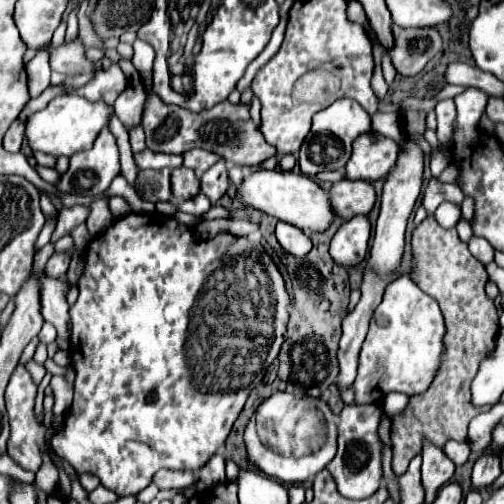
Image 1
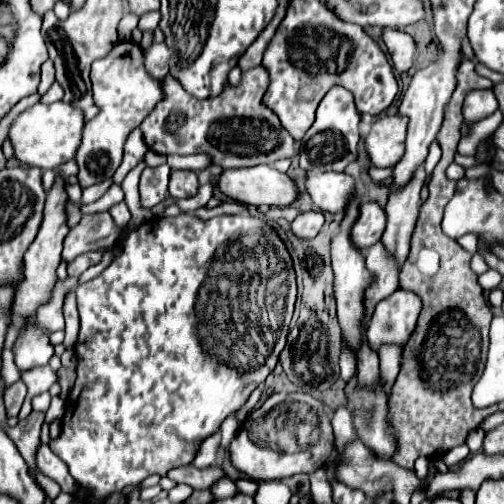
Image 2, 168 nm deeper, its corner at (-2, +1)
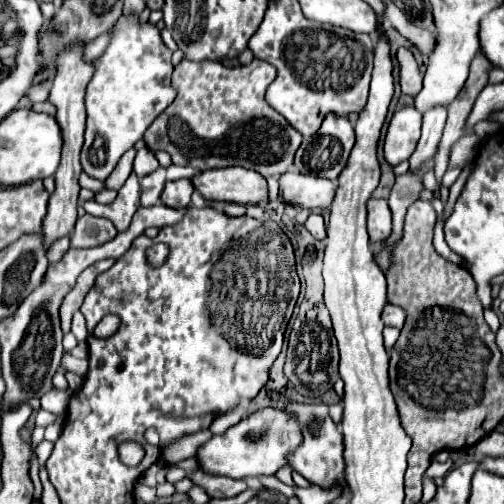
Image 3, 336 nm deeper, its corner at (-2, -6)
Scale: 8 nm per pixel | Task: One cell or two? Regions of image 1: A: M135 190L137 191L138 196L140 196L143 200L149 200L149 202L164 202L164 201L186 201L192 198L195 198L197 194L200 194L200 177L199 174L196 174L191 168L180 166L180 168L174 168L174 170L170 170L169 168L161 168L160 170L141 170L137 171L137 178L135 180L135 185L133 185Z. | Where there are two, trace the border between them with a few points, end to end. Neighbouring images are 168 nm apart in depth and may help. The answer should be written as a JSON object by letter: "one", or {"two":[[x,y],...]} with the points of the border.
{"A":{"two":[[171,171],[169,181],[173,199]]}}

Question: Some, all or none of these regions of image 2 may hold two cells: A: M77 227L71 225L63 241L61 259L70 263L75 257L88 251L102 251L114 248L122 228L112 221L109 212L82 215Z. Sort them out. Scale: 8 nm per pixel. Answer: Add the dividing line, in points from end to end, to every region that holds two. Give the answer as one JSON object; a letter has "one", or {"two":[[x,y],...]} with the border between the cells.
{"A":"one"}

